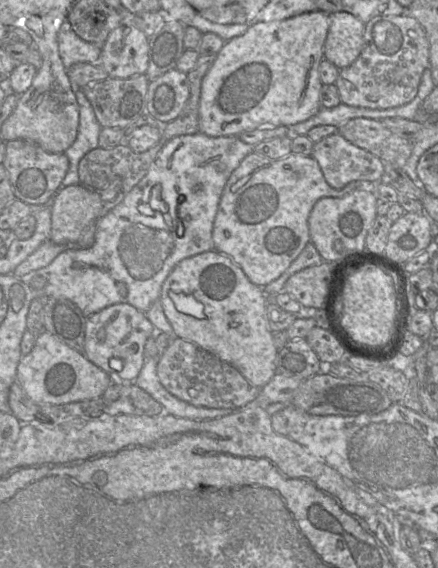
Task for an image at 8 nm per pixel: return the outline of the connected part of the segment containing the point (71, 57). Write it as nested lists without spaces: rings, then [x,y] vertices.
[[[66,19],[58,32],[58,50],[66,69],[79,62],[97,63],[101,49],[82,40]]]

